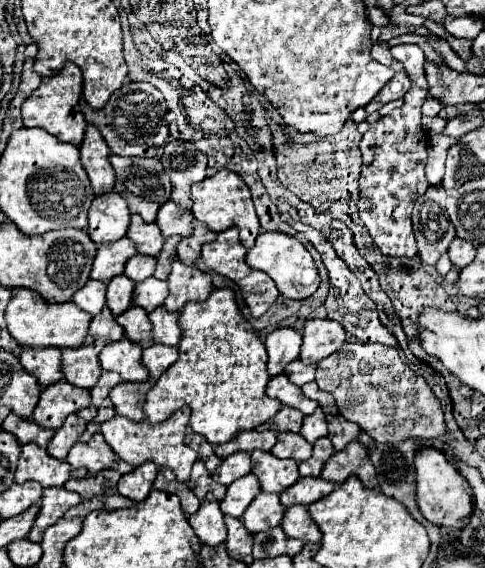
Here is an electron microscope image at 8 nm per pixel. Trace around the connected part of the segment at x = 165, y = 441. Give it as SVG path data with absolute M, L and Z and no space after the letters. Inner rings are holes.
M179 409L173 413L173 417L169 417L167 421L161 421L161 423L151 423L147 419L141 423L135 423L127 417L115 415L113 419L109 419L107 423L101 425L101 433L103 433L107 445L129 465L137 467L145 461L153 461L159 467L169 467L175 473L175 477L181 483L185 483L185 481L189 481L191 467L197 461L197 453L183 443L187 423L189 423L189 409Z

